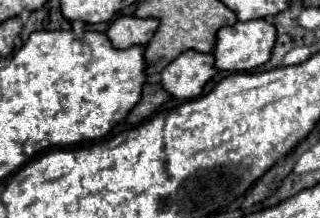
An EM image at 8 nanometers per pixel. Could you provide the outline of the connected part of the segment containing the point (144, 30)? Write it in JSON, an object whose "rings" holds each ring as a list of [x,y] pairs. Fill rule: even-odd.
{"rings":[[[121,16],[117,18],[109,30],[107,38],[111,40],[113,48],[131,48],[131,46],[145,46],[149,38],[155,34],[159,20],[155,18],[135,18],[135,16]]]}

